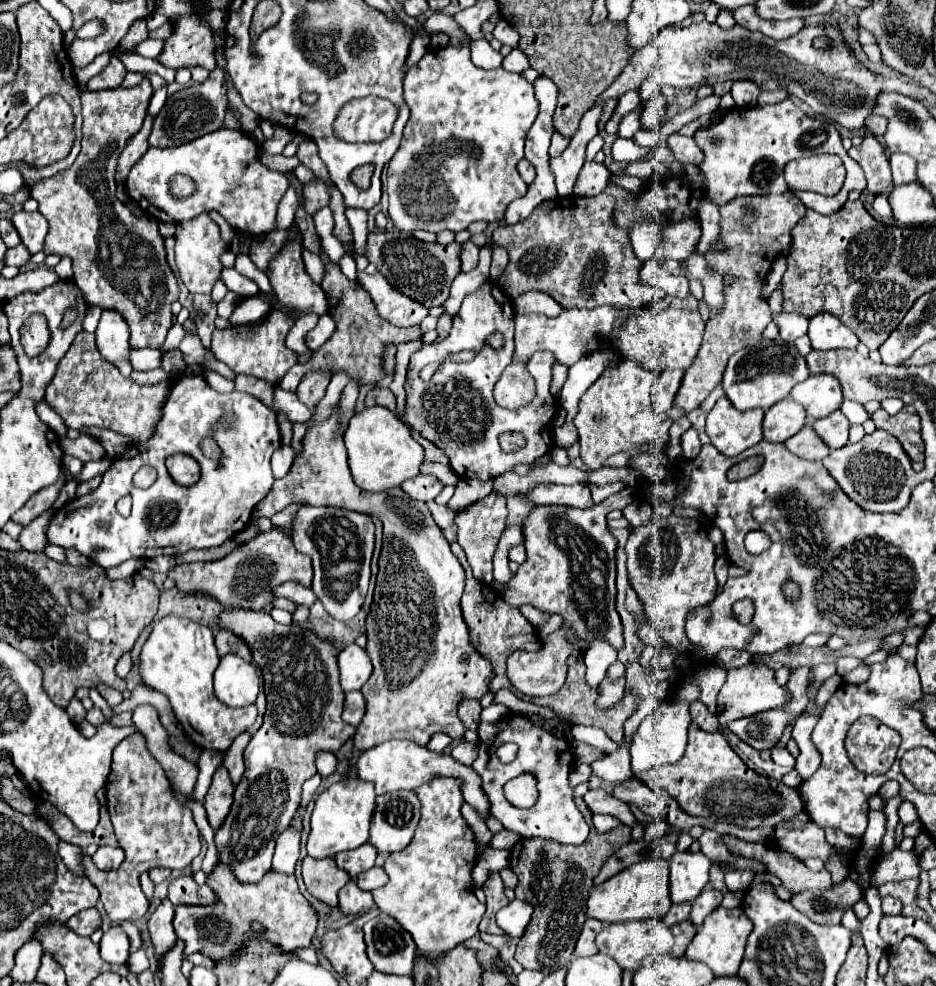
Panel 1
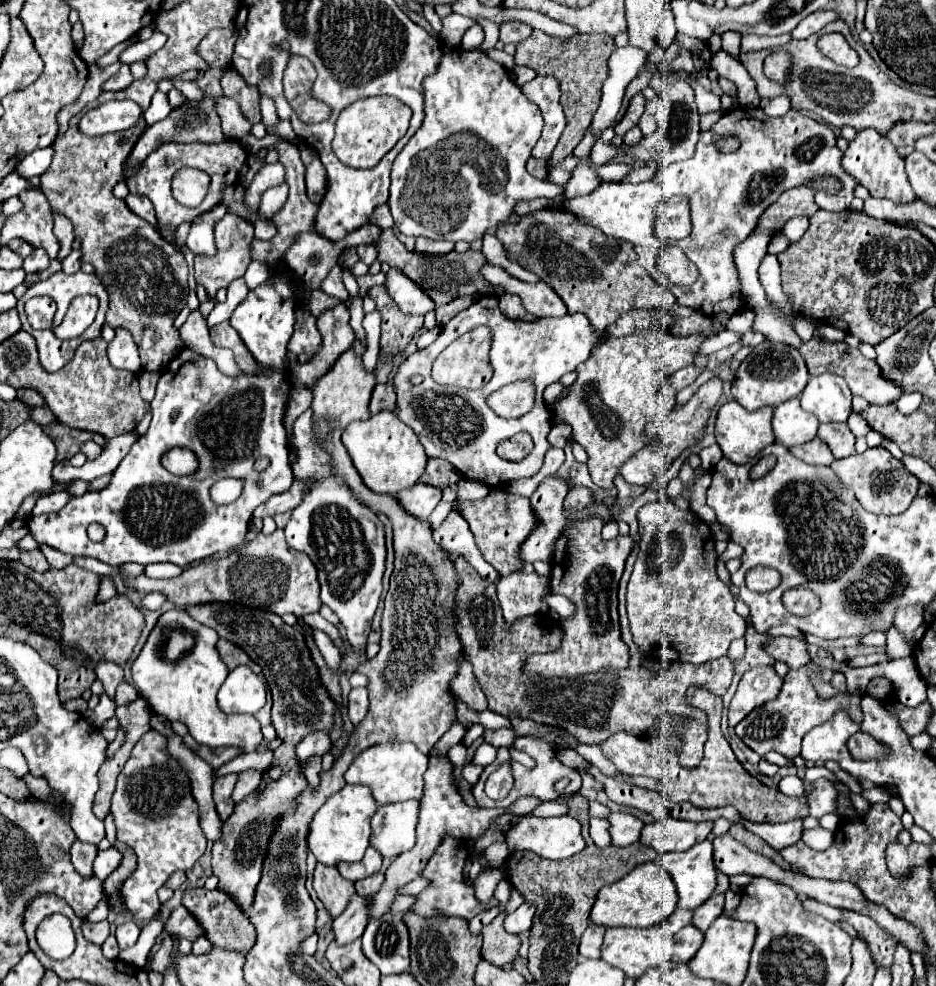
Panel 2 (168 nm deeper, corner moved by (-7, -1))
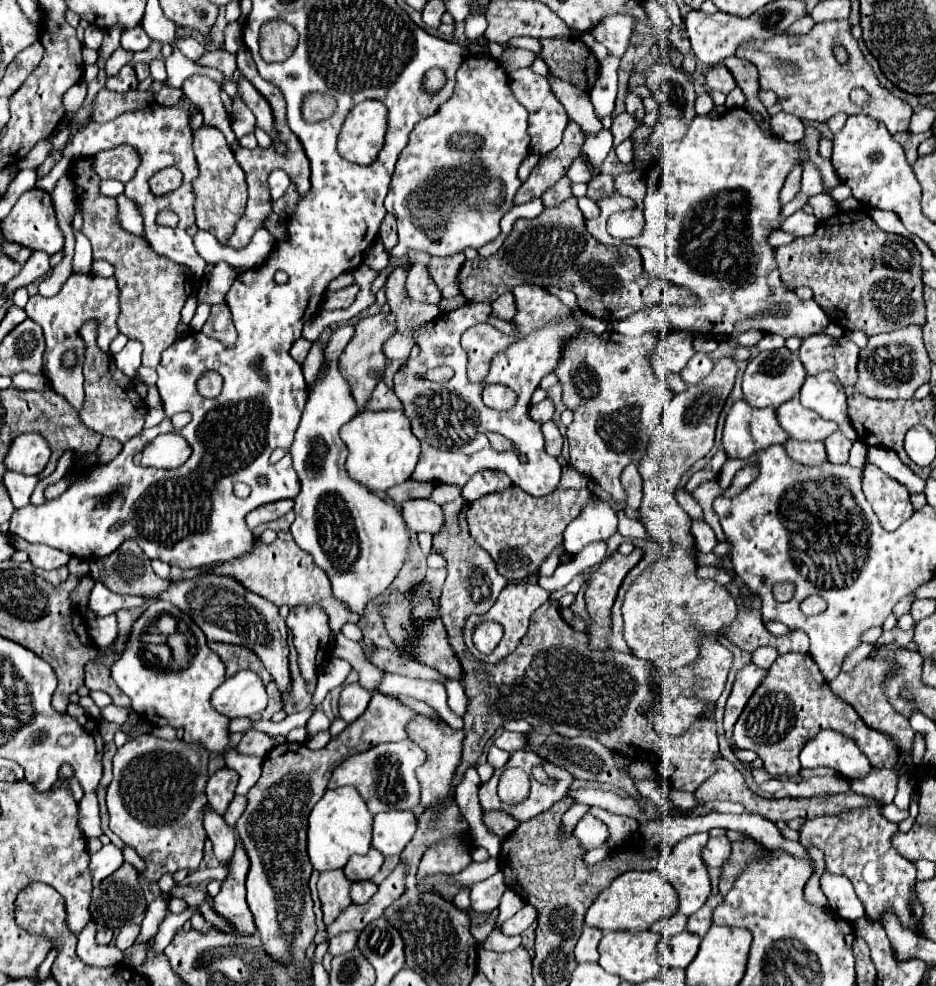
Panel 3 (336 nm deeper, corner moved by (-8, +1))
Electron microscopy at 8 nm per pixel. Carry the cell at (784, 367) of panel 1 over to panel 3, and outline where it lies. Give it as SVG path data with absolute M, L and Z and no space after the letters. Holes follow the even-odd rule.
M786 346L770 350L770 352L760 352L756 358L752 358L744 370L742 376L742 392L744 392L744 400L754 406L754 408L778 408L780 404L792 400L794 396L798 396L802 384L806 378L806 370L798 358L796 352L790 352Z

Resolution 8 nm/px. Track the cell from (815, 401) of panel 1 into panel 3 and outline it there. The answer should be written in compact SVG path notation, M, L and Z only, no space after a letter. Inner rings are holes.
M820 372L818 376L808 376L800 390L802 406L818 412L822 418L836 422L840 432L844 432L852 442L858 440L846 406L846 394L840 380L832 372Z

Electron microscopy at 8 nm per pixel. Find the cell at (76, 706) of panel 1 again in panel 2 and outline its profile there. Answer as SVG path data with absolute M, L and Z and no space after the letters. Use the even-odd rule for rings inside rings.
M101 694L99 704L97 704L93 710L87 710L83 716L85 716L93 726L101 728L101 724L103 724L105 720L109 720L111 716L115 716L115 702L113 702L107 694Z

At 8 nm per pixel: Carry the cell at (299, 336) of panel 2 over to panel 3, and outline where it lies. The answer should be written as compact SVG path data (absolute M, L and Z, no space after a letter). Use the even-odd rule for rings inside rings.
M298 338L298 340L292 344L290 356L292 356L292 358L298 362L298 364L302 364L302 362L306 360L306 356L308 356L310 348L312 348L312 342L308 342L306 338Z

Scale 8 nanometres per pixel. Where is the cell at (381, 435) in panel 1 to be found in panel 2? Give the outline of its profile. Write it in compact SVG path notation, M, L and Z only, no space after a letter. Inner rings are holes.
M383 410L369 420L351 422L343 432L343 444L363 484L377 494L395 496L397 492L413 486L427 466L427 456L417 434L399 420L397 412Z

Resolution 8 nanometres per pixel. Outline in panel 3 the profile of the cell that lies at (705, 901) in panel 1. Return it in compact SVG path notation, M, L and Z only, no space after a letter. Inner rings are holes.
M720 894L710 896L710 898L706 900L706 904L688 918L686 930L692 932L692 934L698 934L698 936L704 936L704 934L708 932L708 928L712 926L712 912L714 912L714 908L716 908L722 900L724 900L724 898L722 898Z

